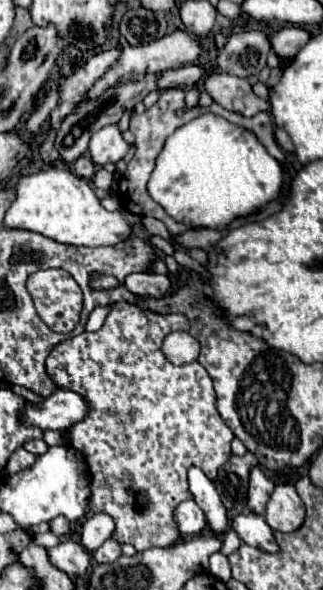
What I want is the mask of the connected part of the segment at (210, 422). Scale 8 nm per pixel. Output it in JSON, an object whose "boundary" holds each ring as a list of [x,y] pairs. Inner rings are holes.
{"boundary":[[[117,302],[111,304],[101,330],[83,332],[75,338],[63,340],[55,344],[55,348],[47,356],[47,374],[57,382],[57,386],[75,390],[91,404],[89,416],[67,430],[73,448],[77,448],[85,456],[93,476],[87,516],[95,512],[107,512],[115,520],[113,538],[121,544],[133,544],[137,552],[155,546],[169,548],[179,540],[179,528],[173,520],[173,510],[181,500],[191,498],[187,470],[191,466],[203,468],[205,476],[213,480],[219,468],[231,456],[233,432],[217,412],[217,398],[207,370],[199,362],[173,366],[161,352],[165,336],[175,330],[189,330],[189,320],[185,314],[161,316],[145,312],[129,302]],[[117,482],[123,482],[123,490],[135,494],[135,502],[115,504],[111,500],[111,488]]]}

